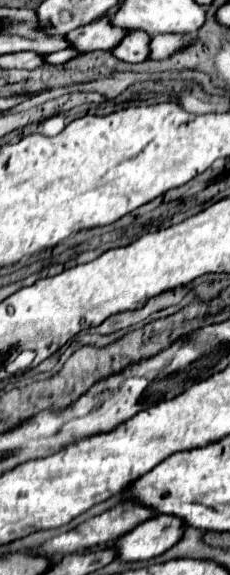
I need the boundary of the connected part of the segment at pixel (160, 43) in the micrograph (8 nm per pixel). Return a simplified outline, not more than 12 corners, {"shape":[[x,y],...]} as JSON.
{"shape":[[159,34],[149,58],[162,60],[189,48],[193,34]]}

